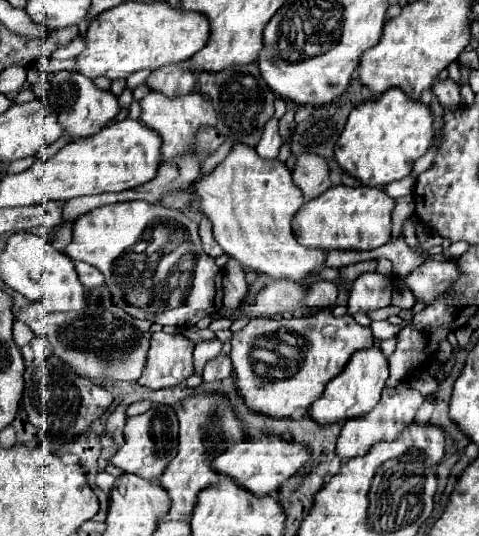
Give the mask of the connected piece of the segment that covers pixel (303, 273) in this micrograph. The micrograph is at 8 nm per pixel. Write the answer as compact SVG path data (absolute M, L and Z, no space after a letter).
M234 145L228 157L222 163L218 163L212 173L202 175L198 181L194 181L192 187L196 199L200 201L200 213L208 217L214 227L214 239L224 249L224 253L236 259L242 267L260 271L272 279L288 277L294 281L302 281L308 275L322 269L326 253L320 249L308 249L300 245L292 233L292 219L304 205L304 197L300 189L294 185L290 169L280 159L262 159L256 153L256 147Z

